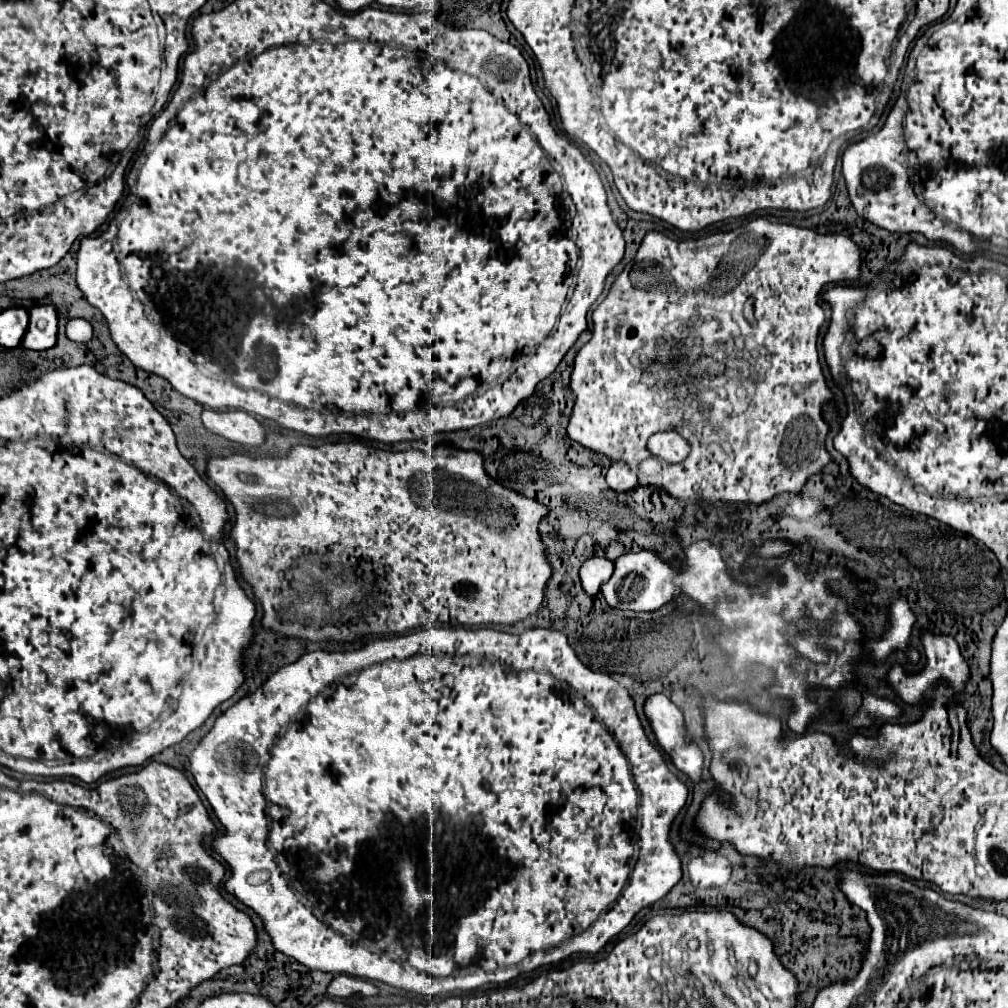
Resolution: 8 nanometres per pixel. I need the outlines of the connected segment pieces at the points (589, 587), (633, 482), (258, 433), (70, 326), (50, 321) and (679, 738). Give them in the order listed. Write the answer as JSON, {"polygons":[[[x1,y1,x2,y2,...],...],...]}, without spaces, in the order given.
{"polygons":[[[593,556,593,558,585,560,579,570,583,590,589,596,595,596,601,590,601,584,611,578,611,574,613,574,613,562,603,556]],[[617,462,617,464,611,464,607,472,607,484,615,492,631,492,637,486,637,478,631,470,627,470,627,466]],[[205,408,201,414,203,426,213,434,219,434,227,440,259,446,265,440,265,430,261,424,245,410,211,410]],[[75,318,75,320,67,322,67,336,73,342,89,342,91,336,93,336,93,328,91,328,91,324,87,320]],[[53,304,29,308,29,328,21,344,31,350,53,348,57,342,57,320,57,308]],[[663,694,645,698,645,716,653,728,659,748,671,758,673,766,685,772,693,782,701,780,703,754,683,732,681,710]]]}

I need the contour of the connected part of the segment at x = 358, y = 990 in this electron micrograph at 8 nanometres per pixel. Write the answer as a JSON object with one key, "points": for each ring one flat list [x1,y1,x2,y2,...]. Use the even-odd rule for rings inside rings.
{"points":[[339,974,331,980,327,992,333,998,353,998,353,996,375,996,379,988,367,980]]}

